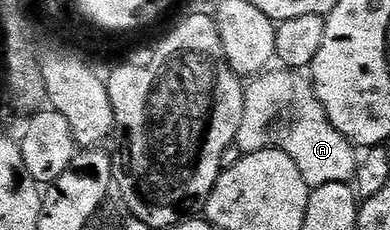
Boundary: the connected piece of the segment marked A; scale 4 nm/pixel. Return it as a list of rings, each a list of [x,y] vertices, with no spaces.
[[[291,69],[273,70],[254,76],[246,84],[242,124],[239,125],[234,146],[244,155],[265,150],[265,136],[282,115],[290,125],[283,131],[281,149],[295,161],[310,189],[318,188],[319,185],[350,182],[357,171],[358,156],[354,144],[331,125],[321,103],[316,99],[310,80],[301,76],[304,74]]]

